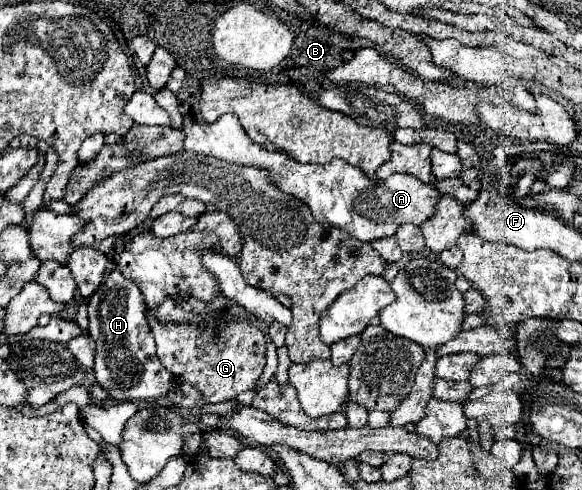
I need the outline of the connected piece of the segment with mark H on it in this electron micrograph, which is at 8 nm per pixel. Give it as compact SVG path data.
M113 270L89 300L89 334L97 342L95 378L111 402L157 400L167 396L173 388L173 376L157 358L145 308L147 306L139 288L119 270Z

